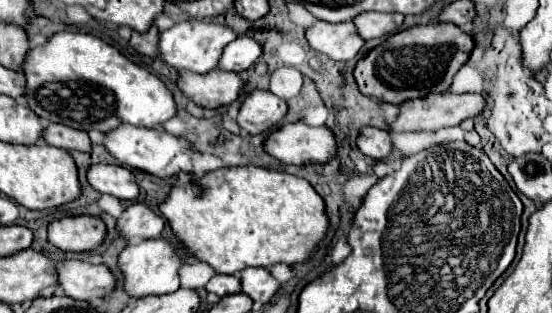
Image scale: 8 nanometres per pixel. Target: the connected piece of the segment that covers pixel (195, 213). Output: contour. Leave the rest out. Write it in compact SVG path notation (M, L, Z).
M253 165L193 177L185 189L173 187L159 209L187 249L225 275L247 267L305 263L329 229L325 203L307 179Z

